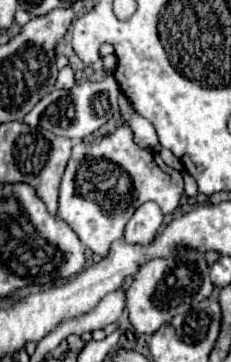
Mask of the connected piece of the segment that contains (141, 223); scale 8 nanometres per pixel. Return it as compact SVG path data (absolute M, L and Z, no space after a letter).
M145 202L135 210L131 220L125 226L125 242L127 244L149 244L157 230L163 224L163 214L155 202Z

